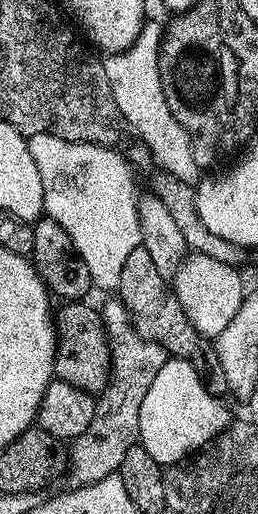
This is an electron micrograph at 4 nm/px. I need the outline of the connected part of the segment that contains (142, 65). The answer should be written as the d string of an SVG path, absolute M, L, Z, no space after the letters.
M152 20L145 21L140 30L138 40L129 50L121 54L110 54L103 61L106 76L114 93L115 103L122 112L125 123L133 133L144 141L152 151L153 159L160 162L161 171L173 174L178 180L189 184L199 183L202 177L202 168L194 160L194 152L190 148L190 136L174 120L170 108L162 92L160 79L160 43L162 41L162 26Z

